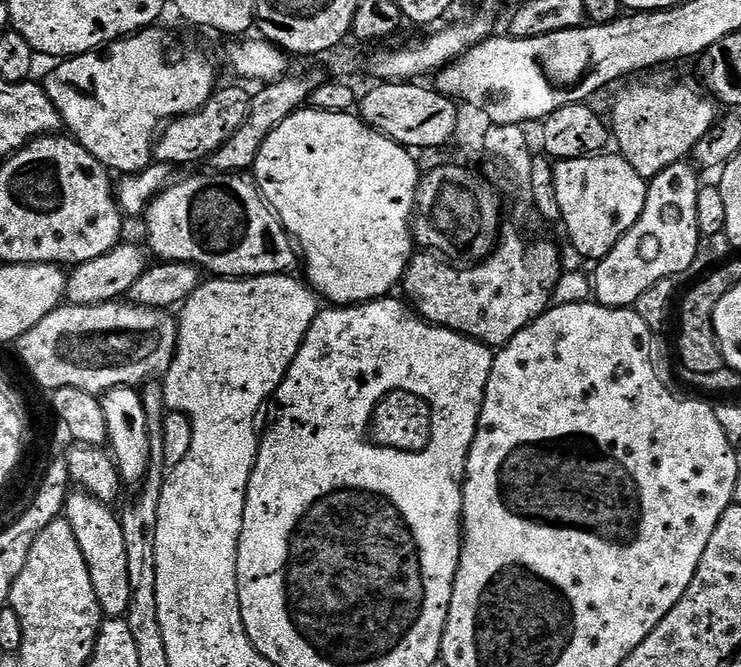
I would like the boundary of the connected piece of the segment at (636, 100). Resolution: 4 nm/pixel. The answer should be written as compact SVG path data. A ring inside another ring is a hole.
M632 84L629 88L622 89L612 104L612 120L610 119L610 132L614 137L614 144L620 147L617 148L619 155L649 182L662 174L662 170L687 161L698 142L702 142L702 138L706 138L718 123L717 105L709 100L684 84Z

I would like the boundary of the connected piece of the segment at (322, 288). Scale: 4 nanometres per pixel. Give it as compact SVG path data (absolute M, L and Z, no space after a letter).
M305 106L286 122L282 122L272 133L268 135L262 144L261 152L257 156L254 167L254 183L260 189L260 194L269 208L275 212L280 220L280 225L288 231L292 237L299 255L302 257L303 275L317 297L323 298L332 306L351 306L353 304L366 304L369 300L378 300L389 295L392 287L399 285L404 279L404 271L412 261L414 255L414 241L412 239L412 218L416 210L416 194L420 191L422 168L416 165L416 160L409 149L404 148L398 142L394 142L389 136L376 132L373 128L360 119L359 115L349 112L323 112L321 109Z

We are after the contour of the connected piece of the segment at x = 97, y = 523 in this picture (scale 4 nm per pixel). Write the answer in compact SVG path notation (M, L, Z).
M76 490L64 504L63 515L74 530L74 538L78 538L82 558L86 558L86 570L90 570L101 613L108 618L124 618L130 606L130 573L126 571L126 538L122 538L119 515L112 511L109 505Z

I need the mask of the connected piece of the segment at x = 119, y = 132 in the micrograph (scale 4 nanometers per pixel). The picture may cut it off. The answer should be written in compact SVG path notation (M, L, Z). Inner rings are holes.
M156 26L146 28L123 40L115 40L103 50L61 59L57 63L60 65L49 74L48 81L43 81L42 84L60 115L63 127L69 128L67 131L76 143L94 154L94 158L98 158L98 162L102 162L113 173L143 172L153 163L154 141L161 125L175 120L177 116L197 112L218 88L212 64L206 57L188 52L185 56L172 60L168 53L168 40L158 29Z

